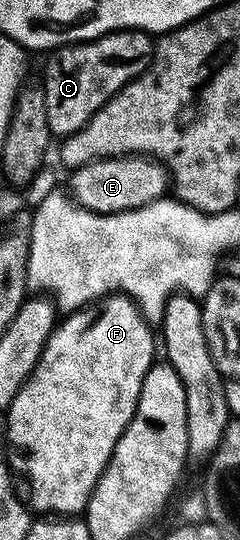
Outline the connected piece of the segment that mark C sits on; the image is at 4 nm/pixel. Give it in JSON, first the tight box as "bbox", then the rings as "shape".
{"bbox":[42,29,156,139],"shape":[[[134,29],[108,33],[97,41],[66,45],[55,50],[47,58],[48,70],[42,82],[53,138],[63,139],[82,131],[82,127],[86,127],[86,123],[90,123],[90,119],[94,119],[94,115],[114,99],[114,95],[152,66],[155,54],[156,41],[149,34]]]}

